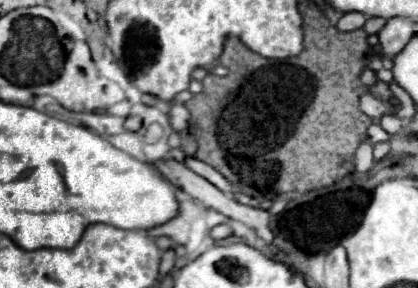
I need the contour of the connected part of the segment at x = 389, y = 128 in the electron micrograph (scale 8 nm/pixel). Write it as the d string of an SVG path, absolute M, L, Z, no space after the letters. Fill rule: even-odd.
M384 114L384 116L380 118L380 126L382 126L386 132L390 132L390 134L402 132L402 120L400 120L398 116L394 116L394 114Z

